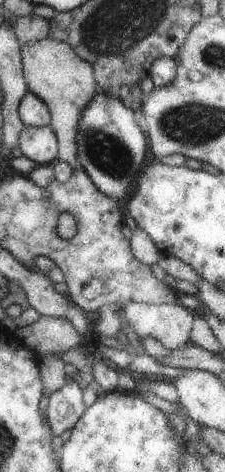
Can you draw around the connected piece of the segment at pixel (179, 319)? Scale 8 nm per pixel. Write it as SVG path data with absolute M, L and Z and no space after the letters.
M133 302L124 309L129 326L140 340L157 338L171 351L191 344L190 331L197 315L179 302Z

